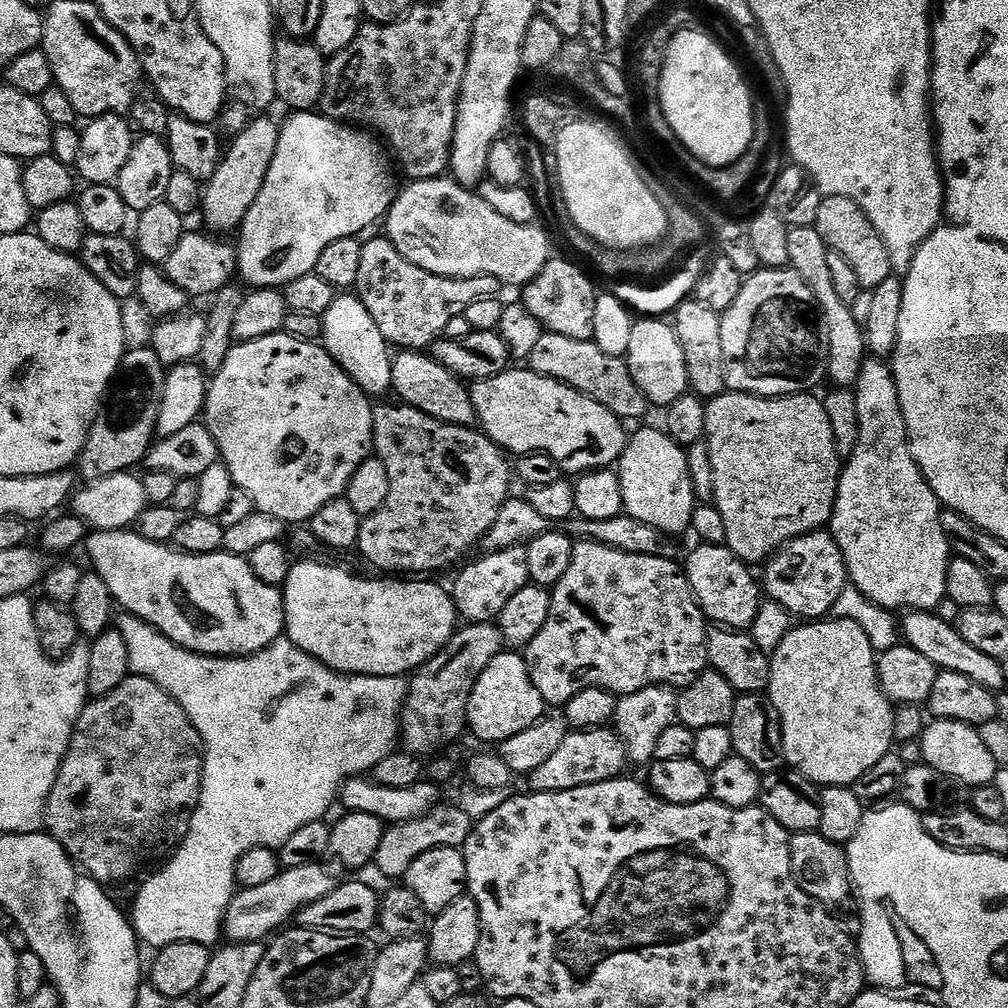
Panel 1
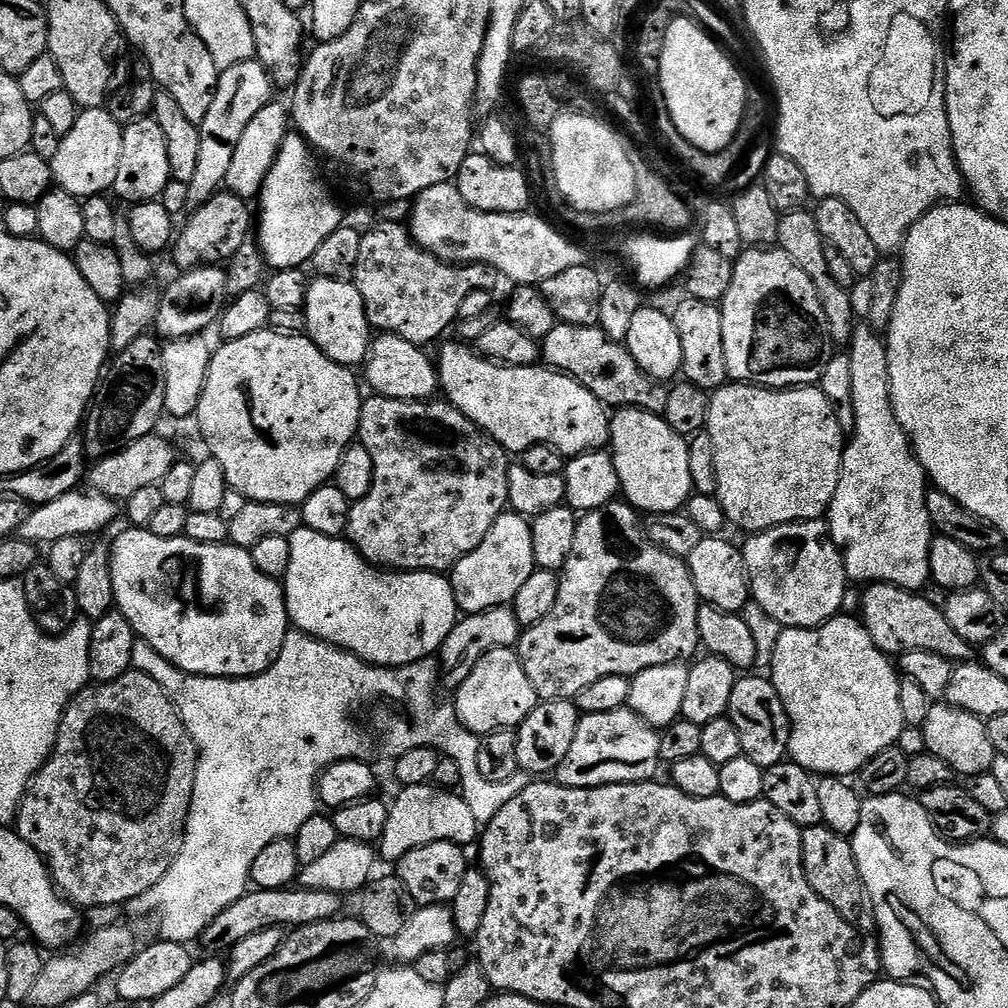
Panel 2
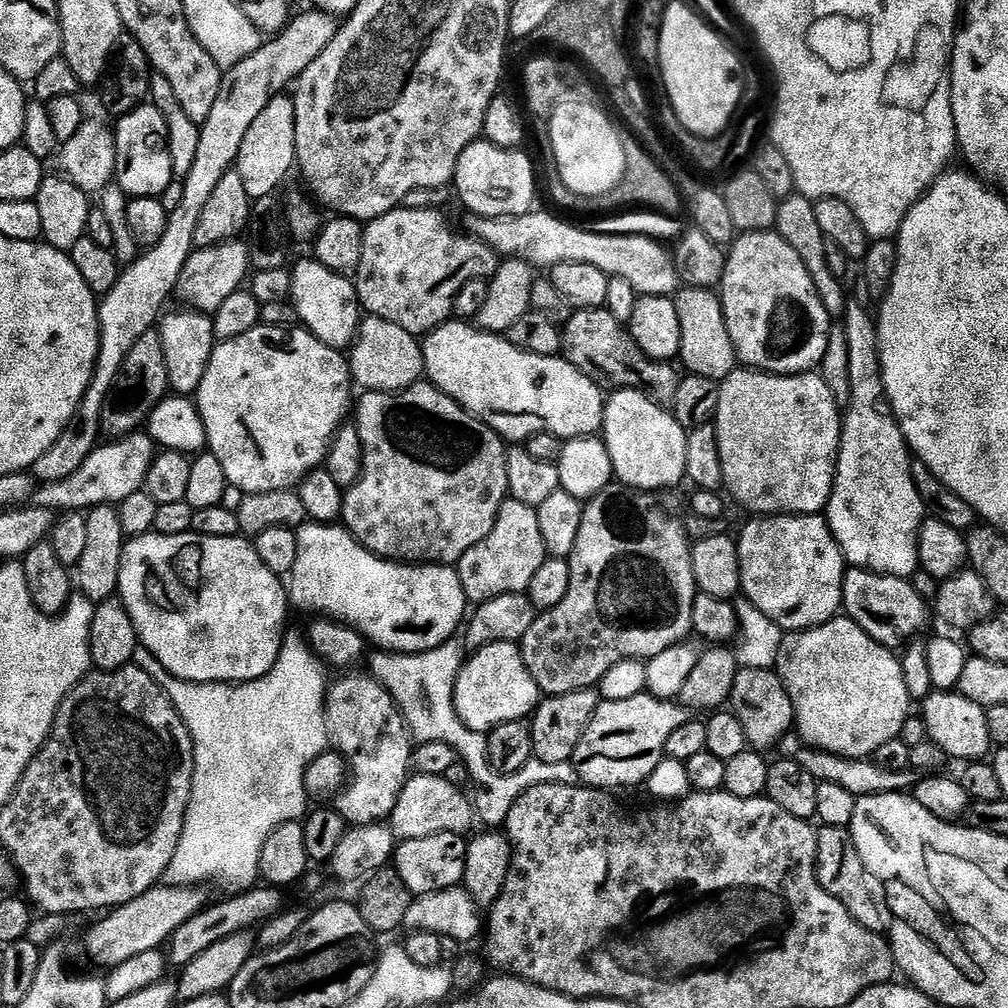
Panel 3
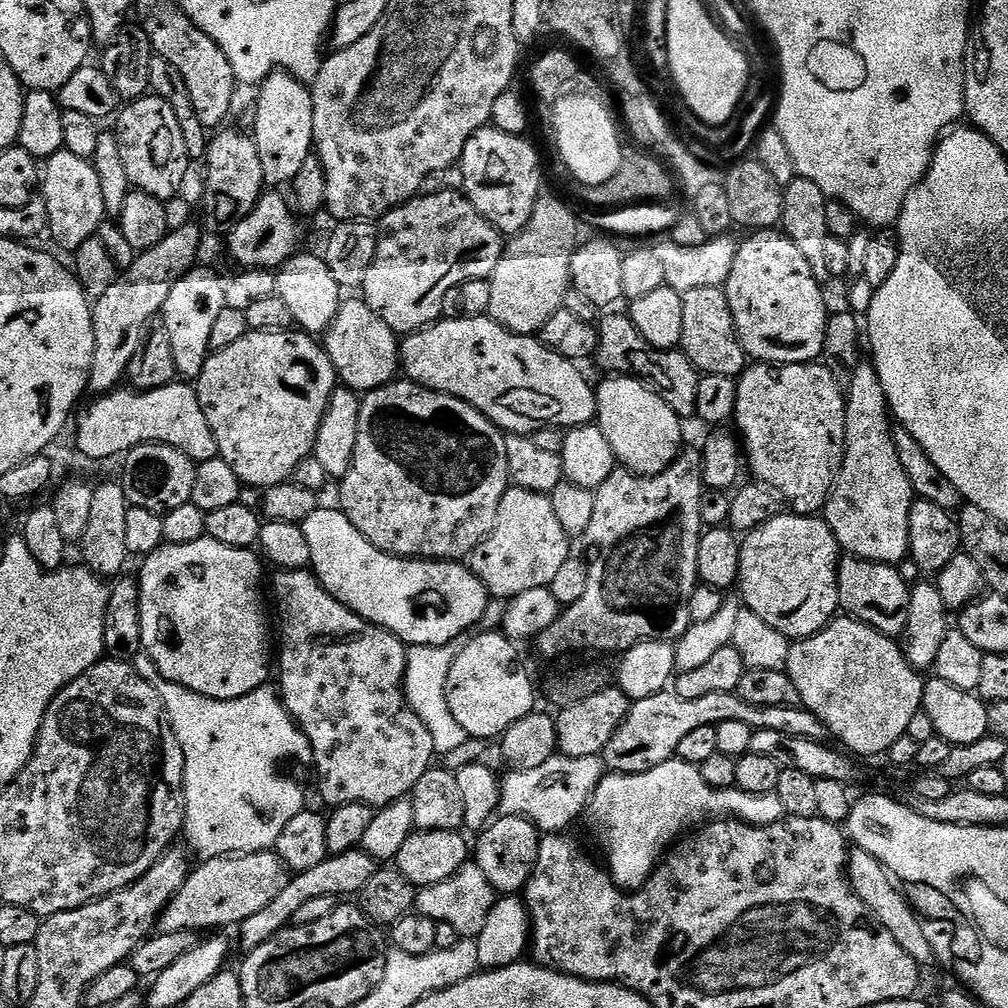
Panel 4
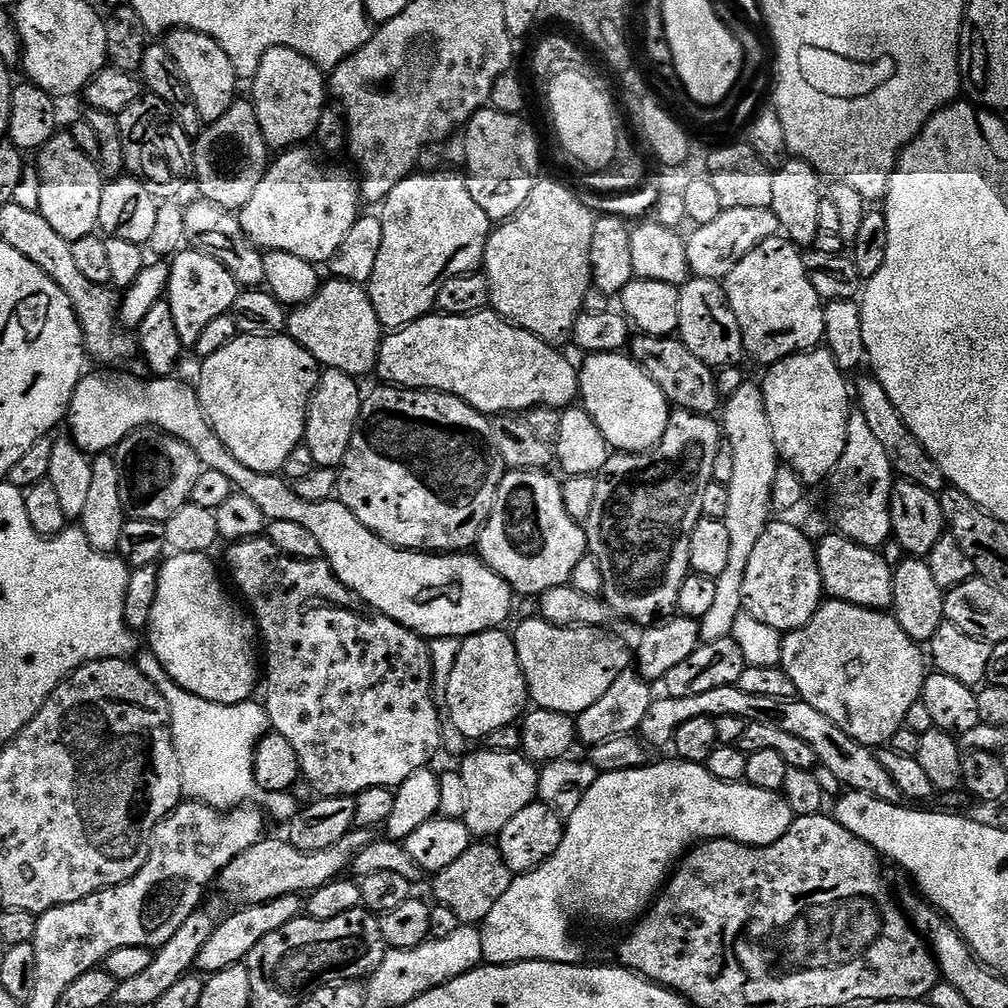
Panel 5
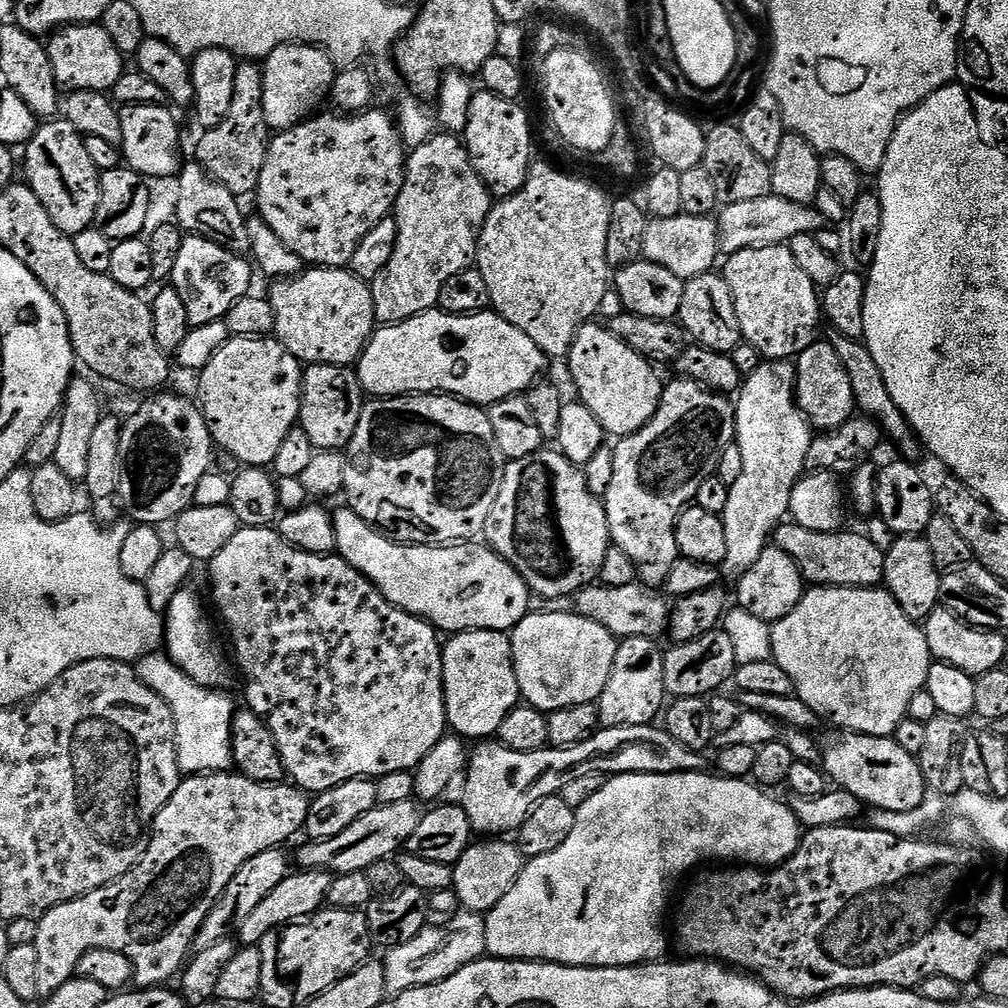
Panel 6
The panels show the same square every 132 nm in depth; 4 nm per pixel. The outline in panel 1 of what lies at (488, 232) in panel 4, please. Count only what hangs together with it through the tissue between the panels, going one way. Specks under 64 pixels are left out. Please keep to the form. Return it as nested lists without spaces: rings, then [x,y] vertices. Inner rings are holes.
[[[380,236],[362,244],[362,258],[358,262],[358,282],[354,294],[366,306],[370,318],[374,318],[382,338],[400,350],[428,350],[441,339],[446,325],[453,318],[463,316],[474,302],[482,298],[497,298],[502,285],[493,276],[479,276],[455,280],[449,276],[430,274],[422,266],[414,266],[390,243]]]

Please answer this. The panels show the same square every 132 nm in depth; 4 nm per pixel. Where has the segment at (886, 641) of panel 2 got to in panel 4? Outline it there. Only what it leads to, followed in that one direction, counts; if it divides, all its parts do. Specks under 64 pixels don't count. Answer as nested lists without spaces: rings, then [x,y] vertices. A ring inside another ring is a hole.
[[[845,555],[838,570],[838,594],[841,609],[853,620],[861,620],[874,630],[893,638],[903,637],[906,618],[910,618],[910,594],[912,589],[902,580],[896,566],[871,564],[856,556]]]

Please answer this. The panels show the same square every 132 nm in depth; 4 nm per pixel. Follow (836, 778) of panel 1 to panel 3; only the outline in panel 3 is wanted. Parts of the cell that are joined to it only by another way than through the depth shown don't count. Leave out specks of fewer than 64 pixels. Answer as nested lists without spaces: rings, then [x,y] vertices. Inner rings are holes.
[[[837,615],[836,619],[826,622],[817,628],[809,628],[807,632],[793,632],[785,635],[782,642],[782,650],[780,651],[778,671],[782,682],[786,686],[786,694],[790,694],[790,702],[794,702],[794,714],[796,715],[795,731],[798,733],[801,741],[807,744],[809,748],[817,748],[823,752],[845,756],[848,760],[872,758],[875,757],[878,746],[886,746],[886,742],[899,737],[902,726],[908,721],[910,697],[906,690],[906,678],[902,674],[900,656],[893,649],[886,647],[885,644],[874,642],[874,638],[870,638],[870,634],[866,634],[866,630],[862,630],[862,626],[858,626],[848,619],[847,615]]]

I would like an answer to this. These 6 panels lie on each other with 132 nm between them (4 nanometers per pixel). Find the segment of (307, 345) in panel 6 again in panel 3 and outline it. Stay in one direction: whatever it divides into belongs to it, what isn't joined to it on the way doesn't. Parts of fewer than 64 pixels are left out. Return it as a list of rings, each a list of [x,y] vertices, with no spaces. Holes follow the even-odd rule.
[[[365,315],[361,319],[360,330],[350,345],[350,371],[353,381],[359,387],[361,384],[361,389],[370,392],[400,392],[425,375],[421,341],[402,330],[402,326],[394,326],[394,322]]]

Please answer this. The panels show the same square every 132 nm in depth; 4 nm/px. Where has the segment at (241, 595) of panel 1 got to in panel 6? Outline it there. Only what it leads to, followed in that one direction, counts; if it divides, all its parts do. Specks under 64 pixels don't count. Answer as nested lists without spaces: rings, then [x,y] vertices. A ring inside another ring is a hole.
[[[181,590],[180,592],[174,594],[174,600],[170,602],[170,606],[168,607],[167,613],[164,616],[164,644],[166,645],[166,654],[171,657],[172,661],[177,664],[179,668],[184,671],[185,674],[189,678],[191,678],[194,682],[198,682],[199,684],[203,685],[204,688],[214,688],[217,690],[223,689],[225,687],[224,683],[228,680],[228,664],[230,668],[230,660],[224,657],[224,648],[222,645],[216,641],[216,632],[212,629],[212,624],[208,621],[208,616],[204,613],[204,604],[202,601],[199,600],[198,597],[195,596],[194,593],[188,592],[189,590]]]

